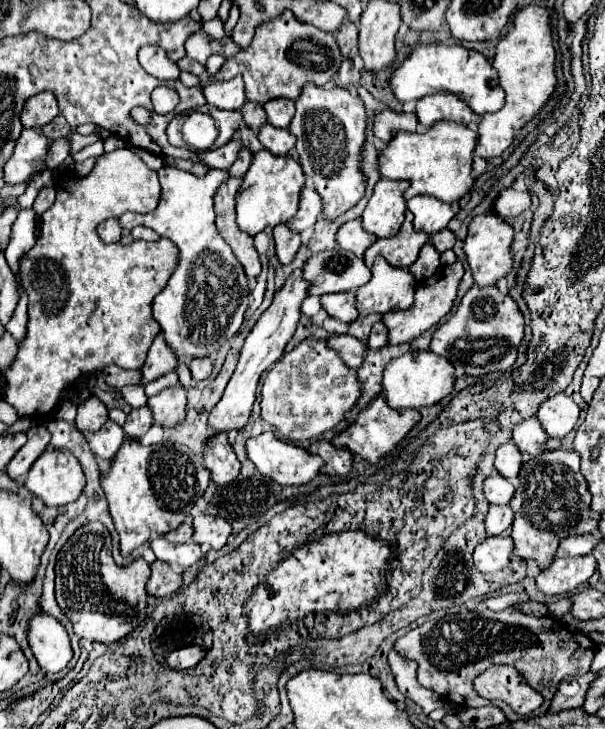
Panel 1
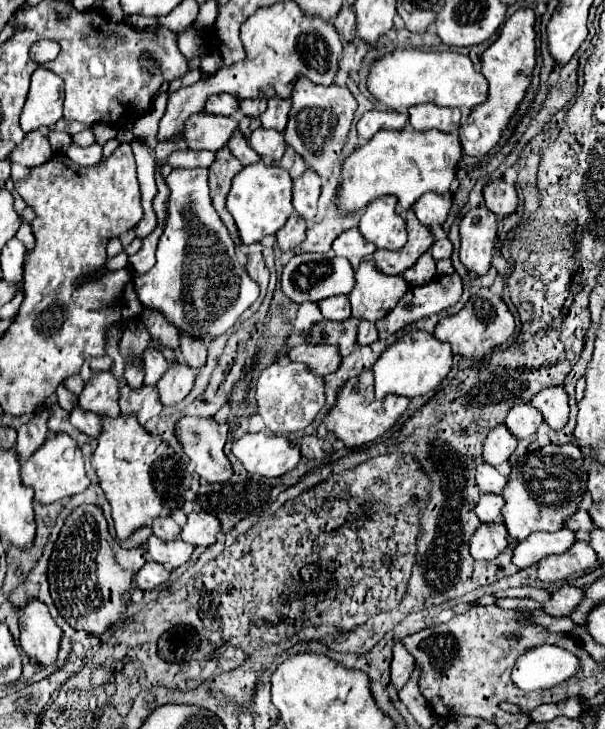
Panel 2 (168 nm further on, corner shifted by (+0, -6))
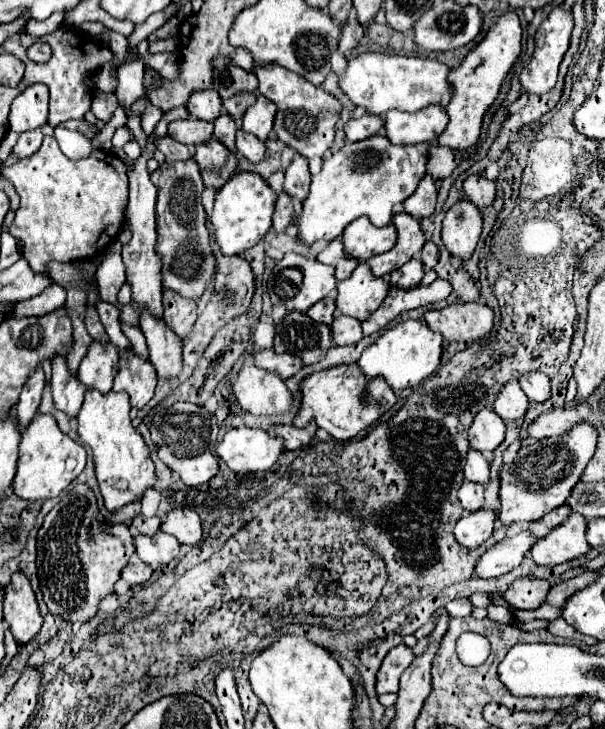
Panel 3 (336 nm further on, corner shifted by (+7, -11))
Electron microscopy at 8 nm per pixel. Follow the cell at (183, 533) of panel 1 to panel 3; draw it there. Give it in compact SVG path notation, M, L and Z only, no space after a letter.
M137 516L135 520L133 520L133 524L131 524L131 528L133 528L133 532L137 530L139 534L157 534L159 530L161 530L161 518L157 518L157 516L151 516L151 518L147 518L147 516Z

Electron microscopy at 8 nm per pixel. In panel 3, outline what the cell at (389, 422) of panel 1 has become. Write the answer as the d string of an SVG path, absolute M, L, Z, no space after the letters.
M343 364L337 368L329 368L325 372L315 372L303 380L301 392L303 400L301 410L295 418L295 426L307 428L309 422L315 420L319 428L327 430L339 442L355 438L361 430L375 424L387 410L391 410L397 404L397 396L385 382L381 380L373 380L373 384L365 382L359 364Z

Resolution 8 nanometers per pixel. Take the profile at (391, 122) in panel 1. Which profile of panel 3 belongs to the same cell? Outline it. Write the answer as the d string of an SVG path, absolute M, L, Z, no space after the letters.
M365 114L365 116L359 116L359 118L351 118L347 124L345 124L345 136L347 136L347 142L357 142L357 140L365 140L373 134L379 134L383 132L383 118L381 116L375 116L375 114Z

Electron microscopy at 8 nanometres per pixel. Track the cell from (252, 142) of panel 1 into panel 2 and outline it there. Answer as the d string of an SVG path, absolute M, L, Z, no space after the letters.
M242 117L240 123L238 123L238 129L242 131L242 135L244 135L246 139L248 139L248 135L250 135L256 127L260 127L260 121L258 121L256 117Z

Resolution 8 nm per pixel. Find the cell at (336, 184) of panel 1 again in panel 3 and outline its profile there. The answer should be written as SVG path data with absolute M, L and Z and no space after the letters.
M281 66L257 68L255 74L259 78L259 92L277 104L277 116L275 116L275 128L273 128L277 138L285 146L293 148L297 154L305 156L307 160L315 156L323 158L335 140L335 124L343 108L341 102L329 92L309 84L305 78Z

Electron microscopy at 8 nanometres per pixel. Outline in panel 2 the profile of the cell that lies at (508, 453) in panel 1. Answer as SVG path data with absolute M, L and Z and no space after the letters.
M496 425L484 439L484 447L482 447L482 457L484 461L488 461L490 465L498 465L502 461L506 461L514 449L518 445L518 439L508 431L508 427L504 425Z

